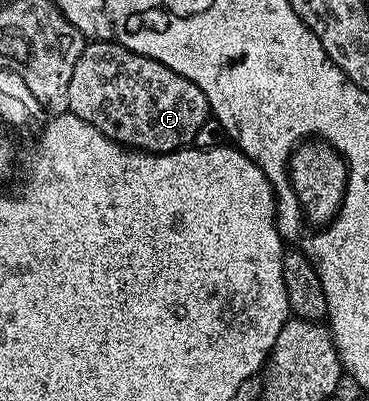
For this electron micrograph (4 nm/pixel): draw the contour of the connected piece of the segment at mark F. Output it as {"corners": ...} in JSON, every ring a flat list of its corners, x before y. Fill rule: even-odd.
{"corners":[[95,40,85,45,82,56,78,56,78,64,74,64,74,76,70,76,68,89,67,113,86,120,86,124,94,124,98,132,102,132,119,146,144,150,148,154,169,154,191,147,194,136,198,136,198,128,202,128,202,124,210,116,202,88,186,80,186,76,166,68,166,64,158,64,158,60,150,60,150,56,130,52,116,42]]}

